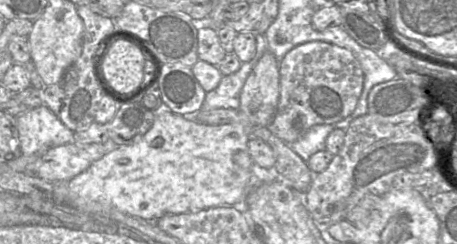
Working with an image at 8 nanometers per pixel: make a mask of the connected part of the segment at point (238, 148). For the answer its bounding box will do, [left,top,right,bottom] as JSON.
[53,50,279,221]

